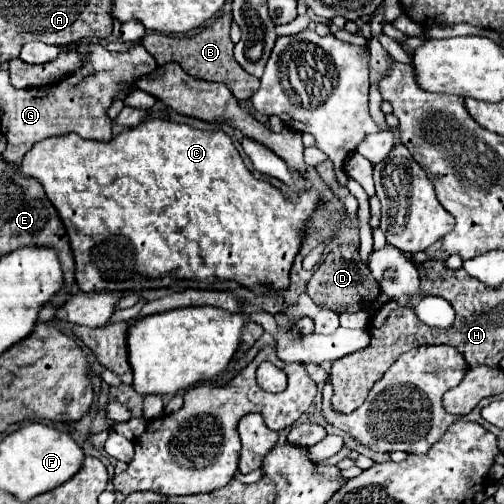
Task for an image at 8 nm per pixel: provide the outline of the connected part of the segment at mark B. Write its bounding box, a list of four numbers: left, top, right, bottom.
[142,14,260,102]

